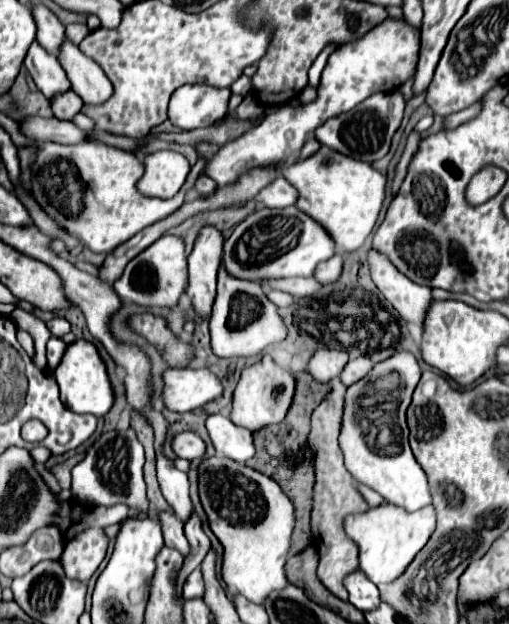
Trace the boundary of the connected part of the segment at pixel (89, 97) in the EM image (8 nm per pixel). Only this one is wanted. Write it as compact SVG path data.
M64 39L58 51L58 63L64 69L72 91L76 91L84 103L98 105L112 95L112 83L102 67L94 59L86 57L72 41Z

